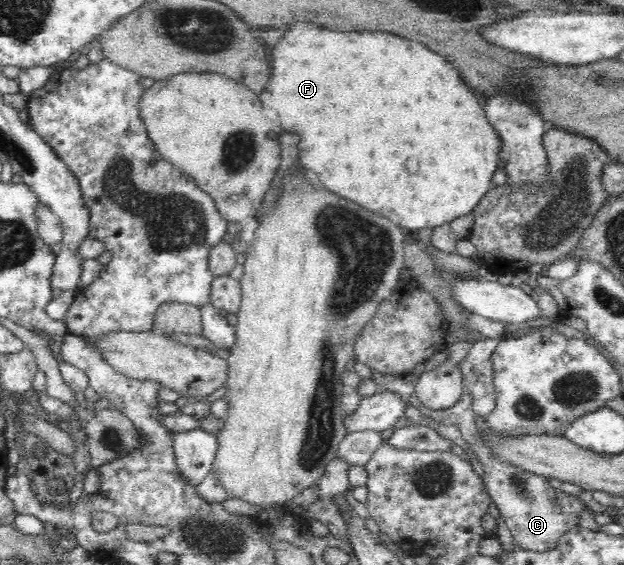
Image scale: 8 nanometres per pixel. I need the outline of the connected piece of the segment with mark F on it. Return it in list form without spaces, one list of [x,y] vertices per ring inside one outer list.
[[[296,23],[284,35],[284,39],[274,47],[274,83],[270,83],[270,87],[262,95],[262,99],[267,103],[264,109],[270,113],[271,106],[273,106],[275,117],[281,123],[282,130],[298,135],[298,139],[300,139],[298,149],[300,149],[302,165],[308,167],[310,171],[314,171],[316,177],[320,179],[320,183],[330,187],[330,191],[370,209],[374,213],[380,213],[384,217],[388,217],[388,213],[394,213],[393,222],[407,232],[414,233],[419,229],[426,229],[426,227],[433,230],[435,227],[448,225],[454,219],[474,211],[481,199],[491,190],[492,177],[498,171],[498,165],[503,162],[501,158],[502,136],[488,121],[486,111],[484,111],[482,103],[478,101],[478,97],[470,91],[470,87],[462,81],[460,73],[452,65],[453,63],[446,61],[442,55],[430,53],[424,45],[420,45],[416,41],[400,39],[396,35],[382,32],[366,33],[366,31],[364,33],[356,33],[356,31],[338,33],[338,31],[322,29],[316,23]]]

